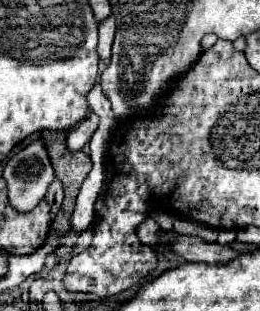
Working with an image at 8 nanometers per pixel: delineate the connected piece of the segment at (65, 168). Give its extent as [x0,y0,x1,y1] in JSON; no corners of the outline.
[41,130,91,234]

